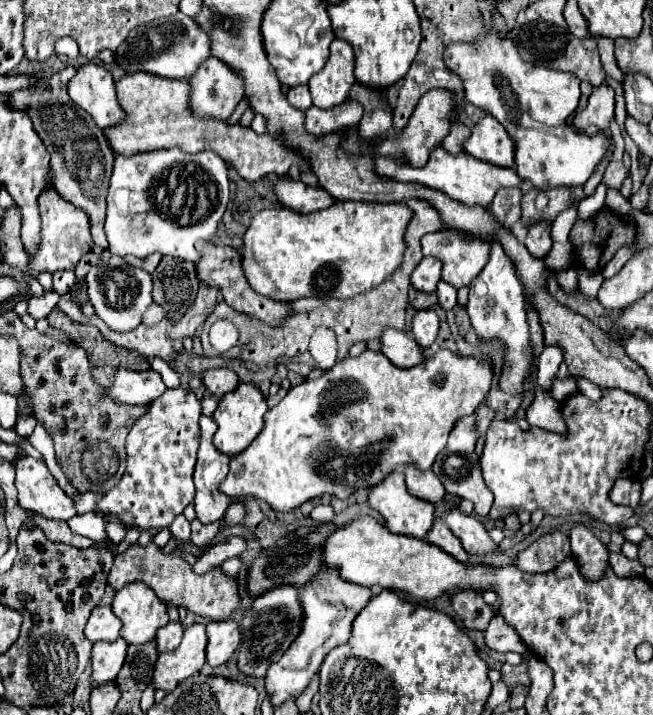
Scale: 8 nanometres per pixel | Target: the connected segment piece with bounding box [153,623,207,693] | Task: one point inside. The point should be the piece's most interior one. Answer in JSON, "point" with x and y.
{"point":[172,667]}

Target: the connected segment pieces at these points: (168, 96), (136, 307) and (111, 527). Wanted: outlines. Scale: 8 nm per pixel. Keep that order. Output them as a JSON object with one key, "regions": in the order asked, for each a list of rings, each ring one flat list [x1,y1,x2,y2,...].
{"regions":[[[133,73,119,79,115,87,117,101,125,111,125,119,105,131,113,153,133,155,141,151,171,147,181,147,187,151,213,149,223,157,225,163,235,167,239,177,245,181,259,181,267,175,283,177,293,163,299,163,299,169,307,171,307,161,303,161,299,153,291,153,289,149,285,149,283,143,273,139,269,133,257,135,251,127,229,127,225,121,199,121,191,117,187,109,187,81,167,81,163,77,151,77,149,73]],[[111,255,109,261,91,265,87,277,87,295,95,309,95,315,115,331,131,331,141,323,143,311,153,303,151,299,151,275,143,269,129,265,123,257]],[[105,523,105,531,115,543,121,543,121,539,125,537,125,527,121,523]]]}

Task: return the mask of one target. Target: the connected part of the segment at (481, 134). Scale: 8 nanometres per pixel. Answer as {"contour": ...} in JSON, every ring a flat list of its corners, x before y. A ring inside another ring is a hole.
{"contour":[[485,115,471,127,471,135,463,143,465,153,497,167,515,167,513,141,495,117]]}

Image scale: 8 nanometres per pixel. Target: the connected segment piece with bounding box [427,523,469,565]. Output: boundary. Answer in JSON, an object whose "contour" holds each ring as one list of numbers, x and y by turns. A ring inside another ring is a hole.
{"contour":[[435,523,431,533,427,533,427,541,431,541,431,545,443,549,445,553,449,553,451,557,455,557,459,563,469,563,469,555,465,553,461,541,451,533,451,529,445,523]]}

